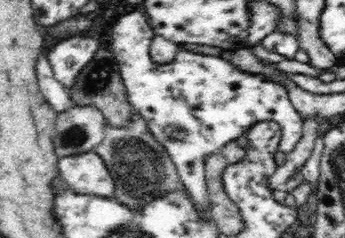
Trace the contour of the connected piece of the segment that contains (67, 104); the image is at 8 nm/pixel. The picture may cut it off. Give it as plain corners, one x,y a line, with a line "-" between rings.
44,49
44,54
40,54
36,68
38,68
40,90
46,96
49,106
56,113
64,113
78,106
71,97
71,88
65,87
54,78
50,63
48,63
47,50

